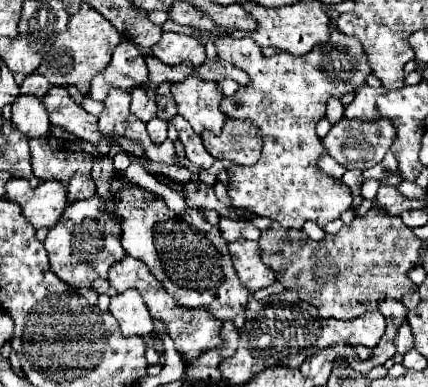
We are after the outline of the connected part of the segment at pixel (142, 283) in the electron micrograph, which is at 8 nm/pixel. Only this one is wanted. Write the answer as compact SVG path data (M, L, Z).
M125 255L121 261L117 261L111 269L109 269L109 283L119 291L127 291L127 289L137 289L147 307L149 307L149 313L153 319L157 321L163 321L165 327L167 327L167 333L169 337L173 339L177 351L183 355L183 359L189 363L189 361L195 361L201 353L209 351L209 349L221 349L223 347L223 339L219 337L219 331L221 331L221 319L217 317L211 317L209 311L205 309L185 309L181 305L177 305L173 301L173 297L169 297L169 293L165 293L163 285L149 273L147 265L131 255Z

